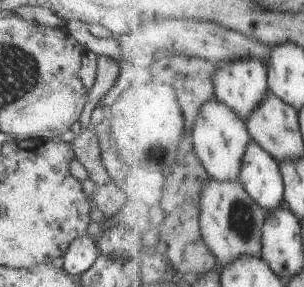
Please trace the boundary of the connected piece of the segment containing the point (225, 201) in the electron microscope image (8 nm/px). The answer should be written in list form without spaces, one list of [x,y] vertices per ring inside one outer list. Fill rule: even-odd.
[[[215,178],[207,180],[201,196],[201,228],[211,252],[218,258],[219,267],[227,268],[237,256],[262,256],[263,226],[266,222],[266,211],[259,206],[243,183],[219,182]]]

